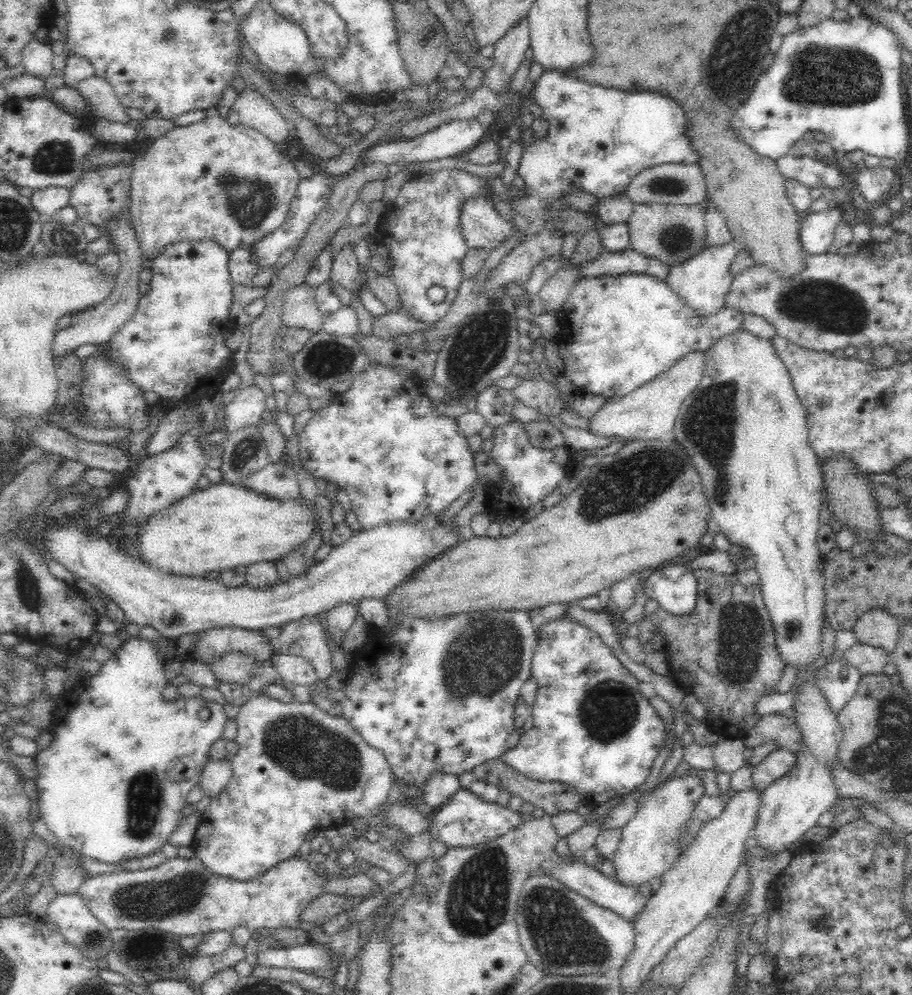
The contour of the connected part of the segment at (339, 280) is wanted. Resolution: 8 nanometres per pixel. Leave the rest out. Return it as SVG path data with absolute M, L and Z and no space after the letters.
M354 245L346 246L338 255L333 258L331 275L329 280L336 285L344 286L348 290L361 290L365 288L360 282L360 266L354 255Z

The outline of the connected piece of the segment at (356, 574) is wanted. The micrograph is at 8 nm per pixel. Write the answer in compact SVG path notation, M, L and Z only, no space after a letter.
M437 516L418 522L394 520L368 530L361 529L342 544L333 545L328 555L313 566L307 566L304 574L258 590L246 584L231 587L218 578L162 574L120 552L108 537L103 538L97 532L86 533L78 520L70 526L47 527L38 536L52 564L64 567L75 578L89 582L109 596L122 609L126 620L137 628L152 626L167 639L224 626L250 630L267 626L280 628L303 616L316 617L320 612L328 612L341 602L356 605L356 608L363 598L373 598L379 603L424 563L463 541L453 520L443 525Z

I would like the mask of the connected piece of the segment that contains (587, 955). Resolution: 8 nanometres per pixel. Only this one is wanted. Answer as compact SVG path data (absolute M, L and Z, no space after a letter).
M548 874L526 880L520 892L515 921L519 927L519 941L529 962L542 970L544 976L618 972L626 964L636 942L632 923L613 910L594 904Z

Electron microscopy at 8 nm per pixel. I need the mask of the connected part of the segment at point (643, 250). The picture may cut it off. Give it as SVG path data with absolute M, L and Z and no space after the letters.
M655 203L654 205L636 205L633 216L626 222L628 223L631 249L669 266L680 264L680 262L700 253L707 244L704 214L703 204L666 204L664 206Z

